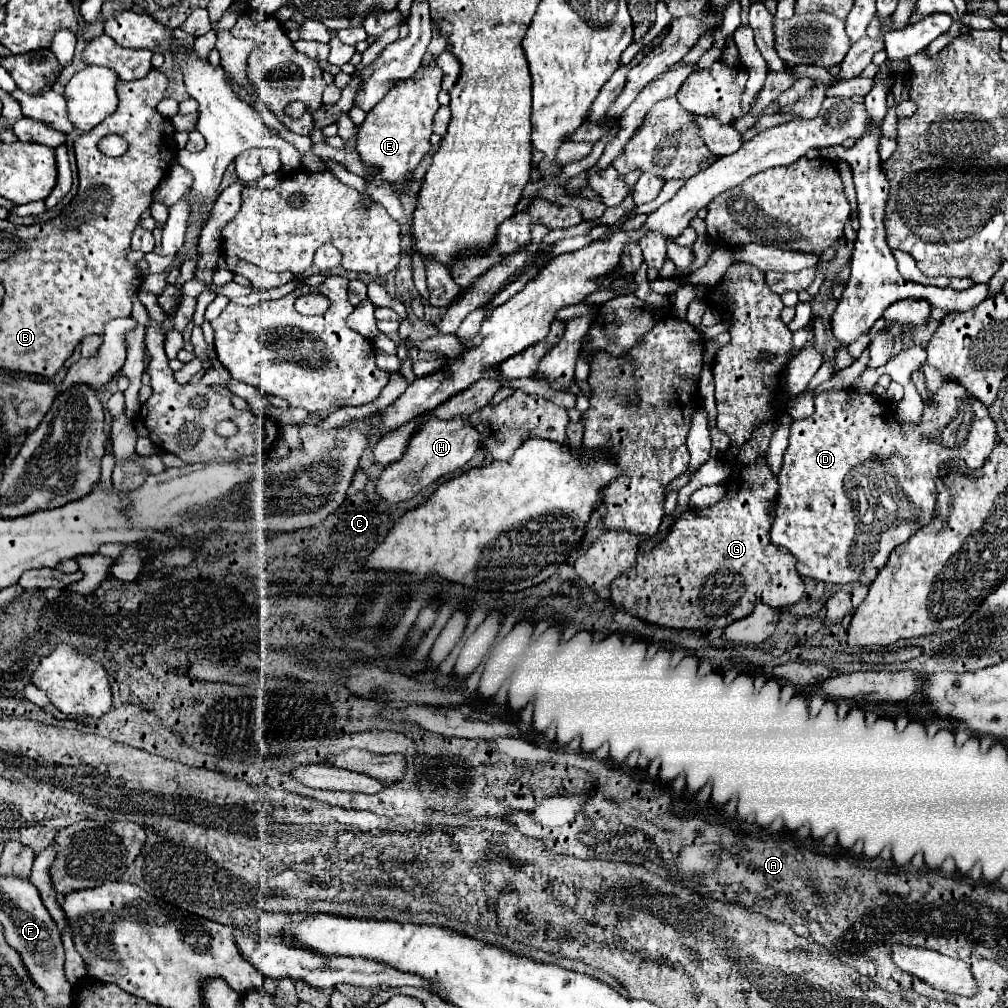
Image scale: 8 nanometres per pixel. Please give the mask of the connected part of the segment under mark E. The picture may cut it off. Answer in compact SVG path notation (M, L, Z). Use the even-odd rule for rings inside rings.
M432 60L426 68L420 68L414 76L394 82L390 92L366 114L358 130L358 154L366 166L374 166L380 170L378 176L368 178L372 184L390 184L404 182L410 172L416 170L420 160L430 150L430 134L432 134L432 118L438 104L438 92L442 82L442 70L438 70L436 60Z

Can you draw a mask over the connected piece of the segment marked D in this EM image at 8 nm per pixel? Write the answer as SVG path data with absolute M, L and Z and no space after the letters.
M922 368L912 372L912 382L924 402L922 418L916 424L898 420L892 402L874 402L872 396L856 390L820 392L814 400L814 416L792 422L790 444L784 452L782 470L778 474L778 508L770 538L798 558L800 576L830 584L846 584L856 582L866 568L880 570L896 546L906 542L934 518L934 482L940 476L940 464L964 460L970 470L976 470L994 448L994 420L990 418L988 408L982 406L982 402L978 402L964 386L958 386L958 382L942 382L940 390L930 396L926 394L926 376Z

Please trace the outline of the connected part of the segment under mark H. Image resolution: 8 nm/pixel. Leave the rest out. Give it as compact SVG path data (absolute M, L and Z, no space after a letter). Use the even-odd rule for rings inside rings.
M428 418L418 430L414 430L414 438L410 438L406 454L398 462L392 462L384 468L382 476L376 482L376 492L390 504L410 500L440 476L452 474L454 470L462 468L478 448L480 434L478 430L474 430L474 426L470 426L468 418L450 418L450 422L442 418Z

